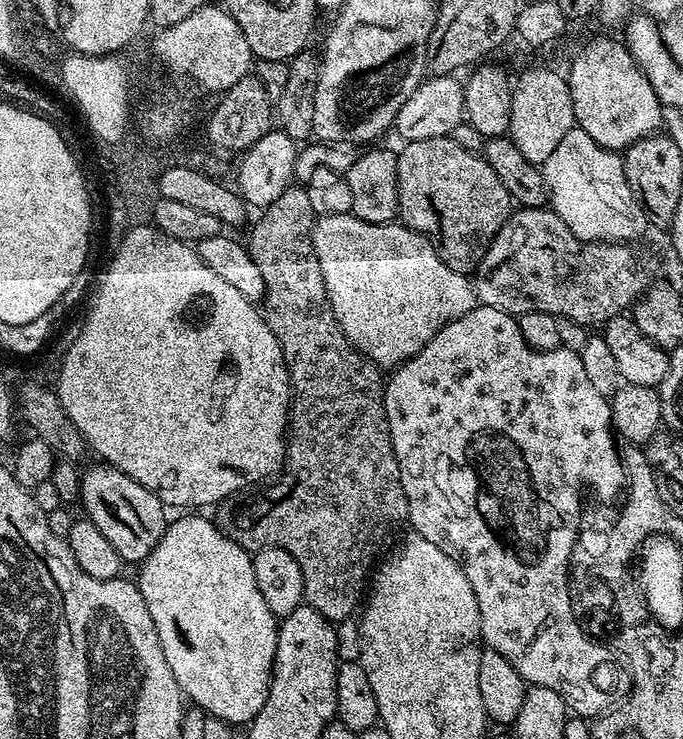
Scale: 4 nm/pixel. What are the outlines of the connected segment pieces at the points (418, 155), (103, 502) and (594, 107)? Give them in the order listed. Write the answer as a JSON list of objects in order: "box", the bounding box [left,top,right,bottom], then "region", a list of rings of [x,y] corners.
[{"box":[396,136,514,274],"region":[[[451,136],[409,140],[403,147],[404,149],[399,149],[396,158],[399,219],[404,227],[412,228],[429,240],[436,247],[438,258],[442,258],[442,262],[446,262],[450,270],[458,270],[465,274],[475,273],[490,242],[514,211],[511,194],[502,186],[501,179],[481,153],[464,150]]]},{"box":[79,462,166,566],"region":[[[96,462],[93,468],[83,469],[80,476],[79,503],[84,504],[83,515],[102,535],[118,550],[121,561],[128,560],[133,566],[139,565],[158,546],[166,527],[164,512],[166,505],[153,494],[146,490],[138,482],[134,482],[122,470],[118,470],[113,464]]]},{"box":[566,36,663,150],"region":[[[596,36],[566,71],[570,102],[574,106],[575,127],[586,130],[603,148],[623,150],[644,136],[661,131],[663,105],[646,74],[628,52],[627,44],[608,36]]]}]

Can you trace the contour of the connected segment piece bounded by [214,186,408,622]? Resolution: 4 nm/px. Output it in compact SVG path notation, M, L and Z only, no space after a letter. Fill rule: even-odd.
M288 187L278 202L263 209L257 216L260 217L246 239L246 247L254 258L254 266L258 266L262 273L262 315L274 338L278 338L288 371L290 411L287 431L290 435L286 440L287 452L282 460L282 471L269 483L273 484L261 498L256 516L252 516L250 509L244 508L240 498L229 498L221 500L215 509L214 523L249 554L263 548L281 548L294 554L294 562L298 562L302 570L307 607L318 610L318 614L327 620L339 622L349 619L356 603L357 608L361 603L366 577L373 571L380 543L408 518L398 458L394 454L390 426L386 422L382 372L350 343L346 334L342 334L334 318L334 310L330 310L326 282L322 282L322 266L318 266L318 258L312 249L314 213L307 187Z

